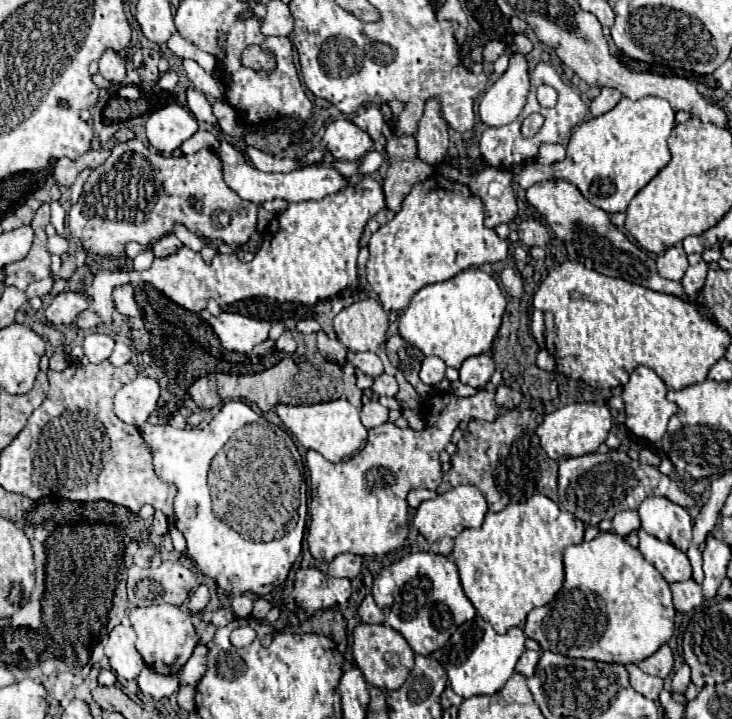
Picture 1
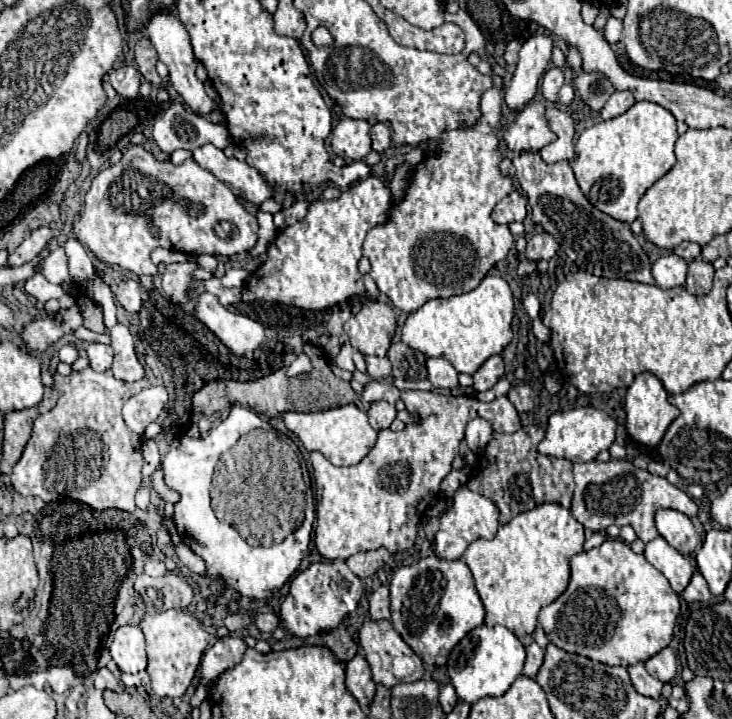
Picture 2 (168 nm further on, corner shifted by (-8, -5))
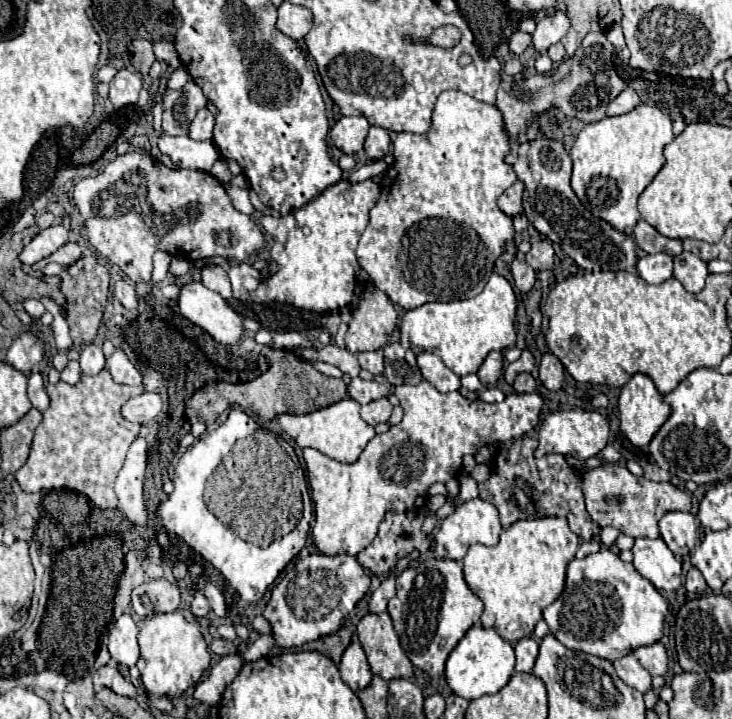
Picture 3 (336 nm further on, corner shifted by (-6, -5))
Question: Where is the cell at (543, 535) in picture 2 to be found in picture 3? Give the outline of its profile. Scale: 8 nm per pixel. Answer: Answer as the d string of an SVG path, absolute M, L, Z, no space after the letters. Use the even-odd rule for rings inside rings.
M546 516L546 518L514 522L508 530L504 530L500 534L500 542L492 548L486 548L482 544L472 544L468 548L468 554L464 556L462 564L464 564L466 584L484 602L482 626L498 630L498 634L508 642L518 642L518 640L530 636L536 622L542 620L542 610L548 604L552 604L564 590L566 566L574 558L578 546L580 546L580 538L568 528L568 522L564 516Z

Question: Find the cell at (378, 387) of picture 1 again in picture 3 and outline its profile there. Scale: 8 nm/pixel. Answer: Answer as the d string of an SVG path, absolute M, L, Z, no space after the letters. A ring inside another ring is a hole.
M354 378L348 384L348 394L358 404L368 404L372 400L386 398L390 394L390 390L388 390L388 386L382 380L362 380L362 378Z

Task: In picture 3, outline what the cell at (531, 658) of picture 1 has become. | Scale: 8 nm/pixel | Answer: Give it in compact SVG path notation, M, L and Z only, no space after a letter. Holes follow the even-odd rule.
M522 638L516 646L516 672L532 672L538 658L538 642L534 638Z

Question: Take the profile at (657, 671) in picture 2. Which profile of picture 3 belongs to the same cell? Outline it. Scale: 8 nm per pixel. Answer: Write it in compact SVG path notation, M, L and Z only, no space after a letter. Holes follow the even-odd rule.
M656 642L652 646L644 646L640 650L634 650L632 654L652 676L666 676L668 654L666 654L666 648L662 642Z

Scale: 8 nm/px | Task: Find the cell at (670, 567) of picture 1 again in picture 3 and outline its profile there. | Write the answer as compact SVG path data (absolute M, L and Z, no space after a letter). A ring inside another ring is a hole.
M638 538L632 552L632 564L636 566L636 570L640 570L640 574L644 574L644 578L648 578L658 590L678 590L684 580L682 564L676 560L676 556L662 538Z

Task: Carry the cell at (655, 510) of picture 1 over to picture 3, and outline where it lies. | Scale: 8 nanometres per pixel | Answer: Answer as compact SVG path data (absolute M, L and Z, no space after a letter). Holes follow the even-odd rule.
M666 512L660 518L660 536L676 558L690 554L698 540L696 518L688 512Z

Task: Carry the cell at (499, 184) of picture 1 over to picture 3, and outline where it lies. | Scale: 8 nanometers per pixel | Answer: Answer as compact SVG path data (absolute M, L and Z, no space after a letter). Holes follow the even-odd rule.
M516 182L514 186L510 186L500 198L498 198L498 208L506 214L506 216L518 216L522 214L522 192L524 192L524 184Z

